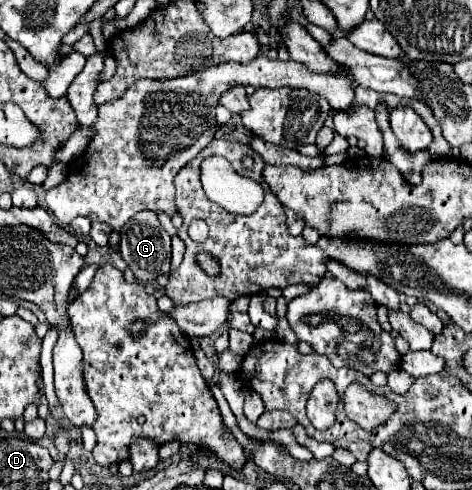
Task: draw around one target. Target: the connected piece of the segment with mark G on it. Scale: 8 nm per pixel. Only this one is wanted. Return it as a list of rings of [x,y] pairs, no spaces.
[[[139,211],[125,227],[121,227],[121,245],[119,245],[123,261],[133,271],[135,279],[141,283],[153,281],[163,273],[169,273],[171,265],[171,237],[159,225],[159,219],[153,211]]]

